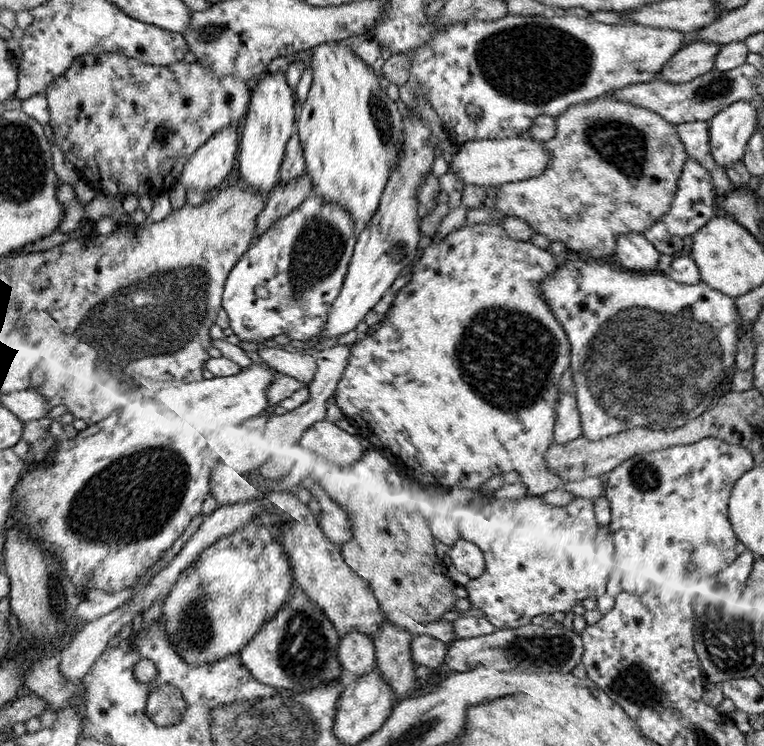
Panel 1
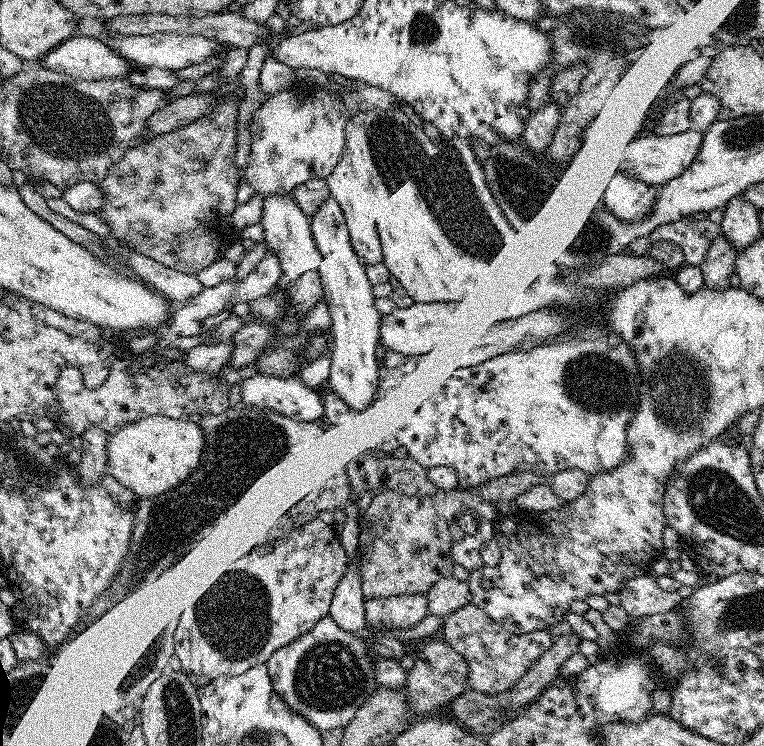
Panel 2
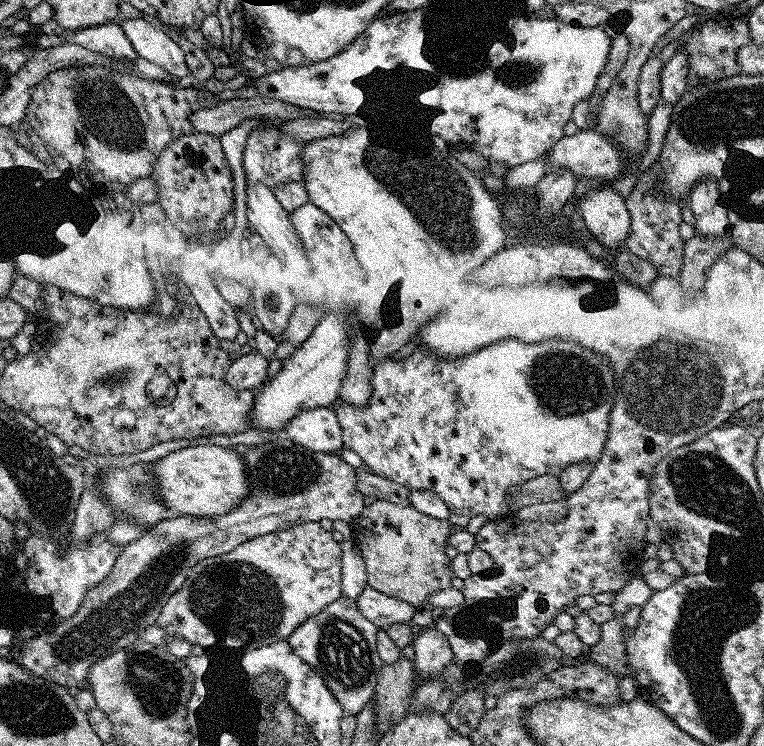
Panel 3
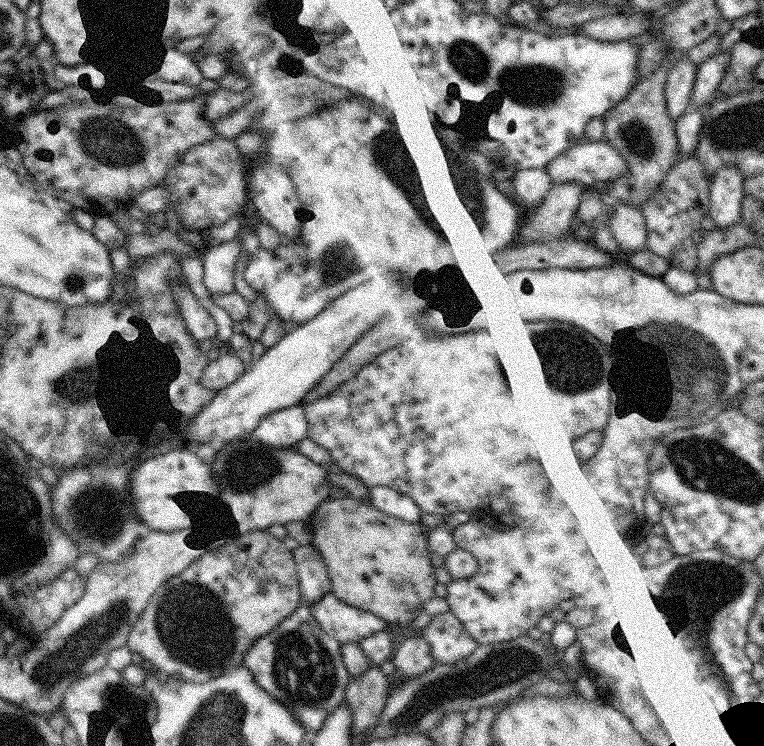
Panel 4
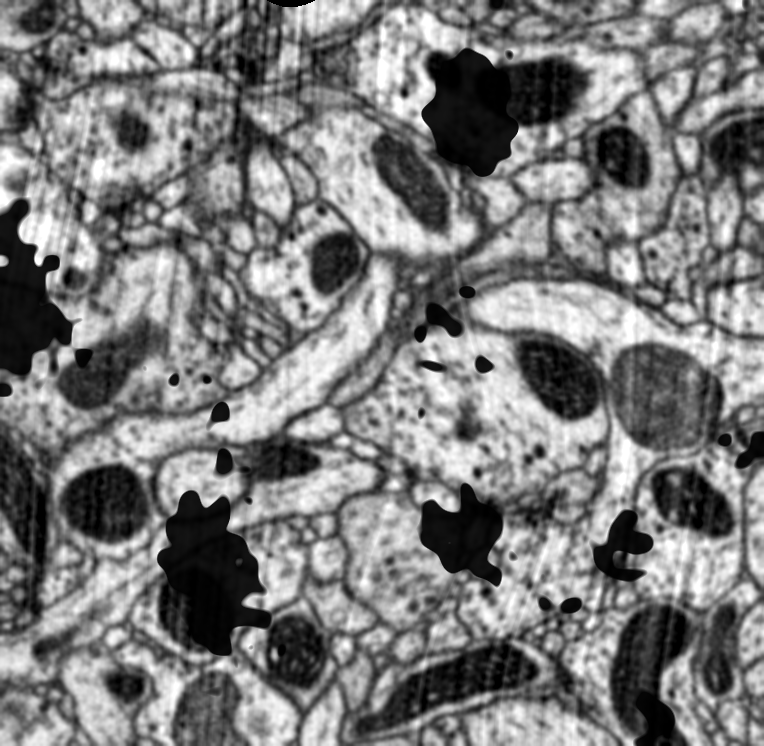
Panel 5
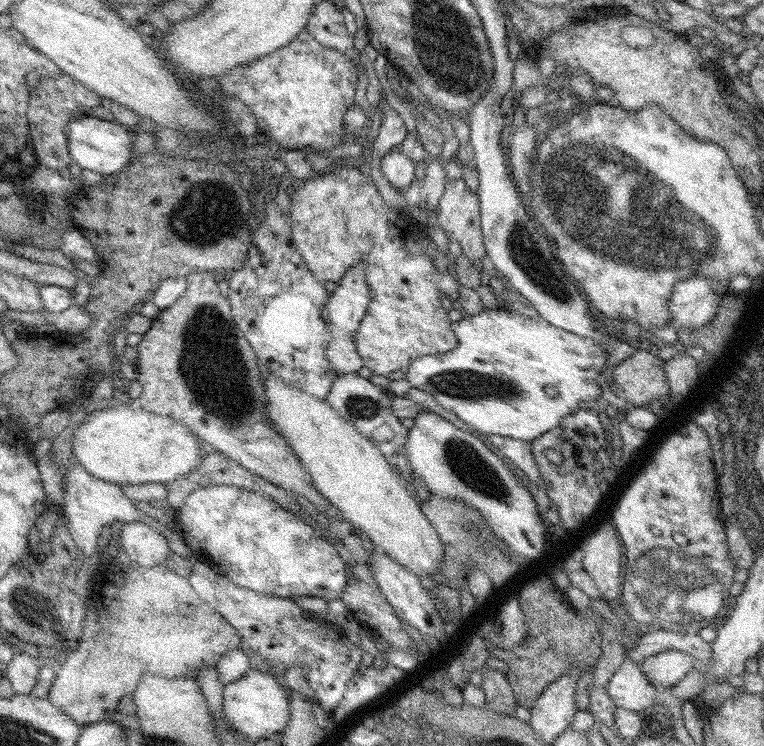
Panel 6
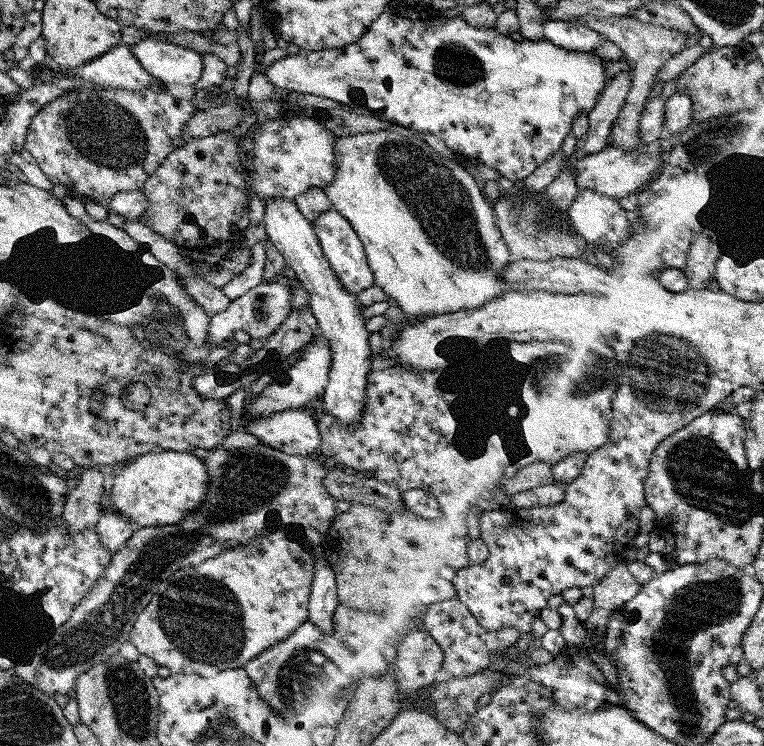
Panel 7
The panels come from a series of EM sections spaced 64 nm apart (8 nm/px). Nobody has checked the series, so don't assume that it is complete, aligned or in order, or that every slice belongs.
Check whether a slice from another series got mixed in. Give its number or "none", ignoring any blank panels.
6

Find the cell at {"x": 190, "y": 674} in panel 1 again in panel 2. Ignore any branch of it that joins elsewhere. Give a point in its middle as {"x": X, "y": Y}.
{"x": 241, "y": 724}

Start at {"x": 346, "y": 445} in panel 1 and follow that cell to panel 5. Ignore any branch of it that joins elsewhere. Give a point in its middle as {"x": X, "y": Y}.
{"x": 294, "y": 478}

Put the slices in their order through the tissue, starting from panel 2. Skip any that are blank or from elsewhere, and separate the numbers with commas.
2, 7, 3, 4, 5, 1

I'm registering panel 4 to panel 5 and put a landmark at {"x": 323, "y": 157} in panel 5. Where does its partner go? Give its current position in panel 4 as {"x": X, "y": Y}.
{"x": 319, "y": 147}

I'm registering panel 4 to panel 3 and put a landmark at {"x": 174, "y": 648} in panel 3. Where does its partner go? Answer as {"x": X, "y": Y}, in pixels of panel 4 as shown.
{"x": 140, "y": 677}

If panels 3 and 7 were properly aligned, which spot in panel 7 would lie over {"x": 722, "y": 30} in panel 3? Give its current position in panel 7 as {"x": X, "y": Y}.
{"x": 736, "y": 61}

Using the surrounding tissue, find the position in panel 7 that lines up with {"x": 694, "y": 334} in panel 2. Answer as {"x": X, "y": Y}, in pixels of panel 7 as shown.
{"x": 677, "y": 329}

